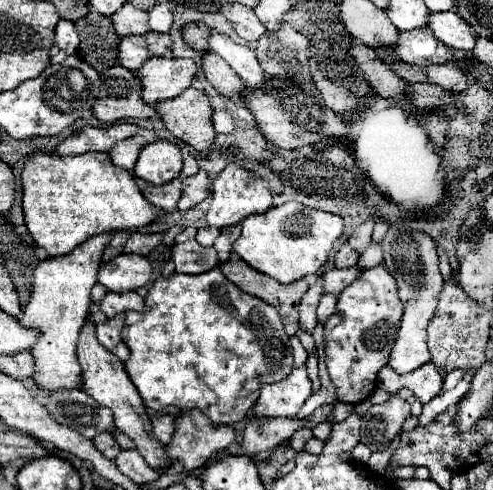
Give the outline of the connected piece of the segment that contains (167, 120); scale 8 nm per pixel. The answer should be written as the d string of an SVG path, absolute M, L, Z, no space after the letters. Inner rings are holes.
M191 87L189 91L183 91L177 99L157 103L155 109L163 117L165 127L193 149L205 151L213 145L213 107L203 91Z

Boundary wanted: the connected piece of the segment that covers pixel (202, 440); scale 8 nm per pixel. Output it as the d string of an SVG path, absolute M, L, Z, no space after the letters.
M181 411L175 419L177 431L167 451L183 463L185 471L201 467L215 451L227 449L235 441L231 425L213 427L201 411Z

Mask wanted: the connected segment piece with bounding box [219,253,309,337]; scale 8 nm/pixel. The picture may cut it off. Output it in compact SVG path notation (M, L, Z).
M233 253L227 263L219 265L219 269L241 291L273 305L279 311L281 321L285 325L285 333L289 337L297 333L299 329L297 307L301 303L303 293L309 289L307 279L299 279L297 283L289 283L289 285L277 283L275 279L269 279L269 275L261 275L259 271L253 271L253 267L249 267L247 263L241 263L241 259L237 259L237 255Z

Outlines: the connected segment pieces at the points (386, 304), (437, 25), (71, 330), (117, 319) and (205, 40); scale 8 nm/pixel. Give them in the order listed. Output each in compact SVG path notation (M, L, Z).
M383 265L359 273L359 277L339 295L337 309L325 327L325 363L329 377L343 403L365 401L377 387L377 373L387 363L397 337L403 303L397 299L393 275Z
M447 11L441 15L429 15L429 29L437 35L439 41L443 41L451 49L471 51L475 47L477 33L471 29L465 19L461 19L457 13Z
M111 233L91 237L83 245L73 249L69 255L49 257L41 261L35 269L31 299L23 315L17 319L21 321L23 327L37 329L39 333L35 345L31 347L31 355L35 357L33 381L43 391L81 389L81 367L77 361L75 345L77 345L79 329L89 317L91 287L97 283L101 255L109 239L111 239Z
M115 315L113 319L107 319L105 323L97 325L97 339L101 345L105 345L113 355L117 355L121 361L129 357L129 349L121 343L121 329L125 323L125 315Z
M191 23L191 25L187 25L187 27L183 29L185 41L187 41L195 51L199 51L199 53L209 51L209 35L211 35L211 33L213 33L213 31L211 31L207 25L203 25L203 23Z

